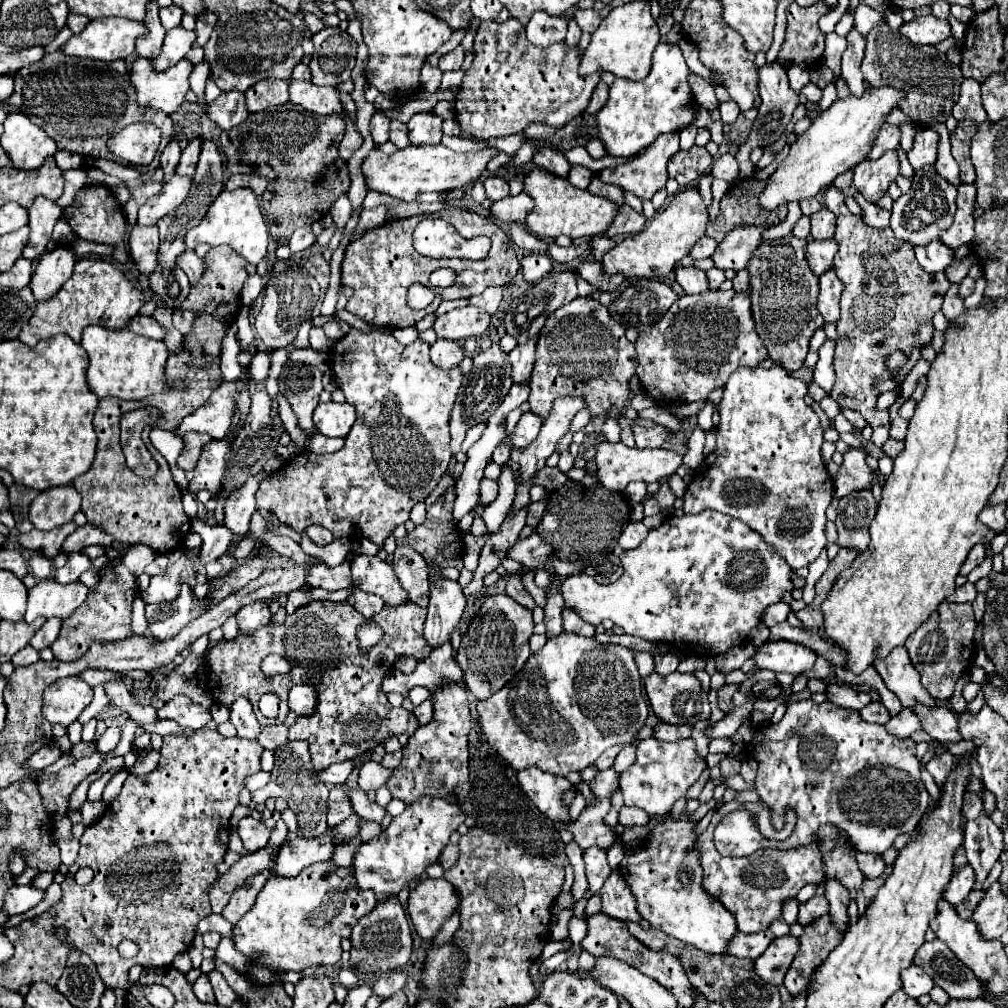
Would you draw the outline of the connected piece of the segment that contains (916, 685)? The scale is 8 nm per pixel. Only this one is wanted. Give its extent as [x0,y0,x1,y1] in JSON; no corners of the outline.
[873,647,935,709]

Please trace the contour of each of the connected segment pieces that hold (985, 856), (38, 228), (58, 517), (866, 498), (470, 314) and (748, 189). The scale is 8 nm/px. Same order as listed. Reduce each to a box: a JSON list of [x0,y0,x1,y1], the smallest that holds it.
[[963,813,1003,887],[23,195,63,259],[29,485,81,531],[837,491,877,551],[433,305,491,341],[707,177,787,243]]

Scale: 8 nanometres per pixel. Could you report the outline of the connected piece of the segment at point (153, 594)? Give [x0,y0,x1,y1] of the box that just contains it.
[141,555,185,603]

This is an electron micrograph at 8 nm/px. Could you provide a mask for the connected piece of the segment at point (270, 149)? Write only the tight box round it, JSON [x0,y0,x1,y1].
[221,107,349,245]

